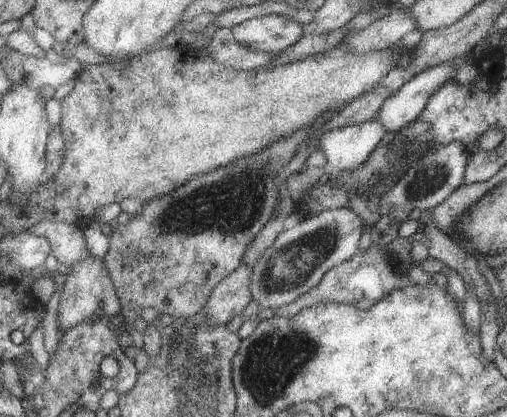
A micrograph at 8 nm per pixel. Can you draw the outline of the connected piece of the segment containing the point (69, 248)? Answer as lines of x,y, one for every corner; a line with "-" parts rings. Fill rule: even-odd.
44,221
28,229
34,235
45,236
53,242
53,253
60,263
74,267
93,257
86,243
86,233
74,223

